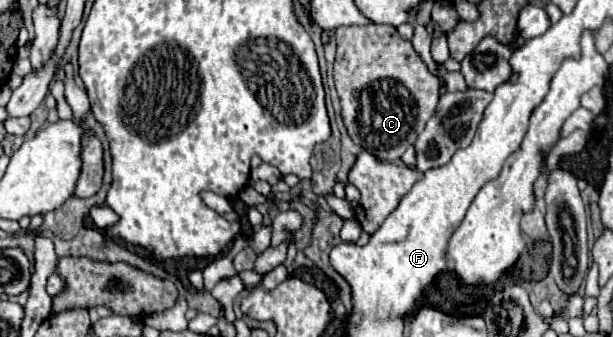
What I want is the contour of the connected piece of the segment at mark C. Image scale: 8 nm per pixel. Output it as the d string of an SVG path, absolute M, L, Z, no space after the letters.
M339 26L335 30L337 58L333 66L333 80L341 102L341 118L345 122L349 138L363 150L381 158L383 162L395 162L415 142L425 128L425 122L433 116L439 100L439 82L425 68L411 42L403 40L393 26Z

